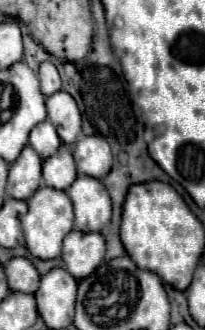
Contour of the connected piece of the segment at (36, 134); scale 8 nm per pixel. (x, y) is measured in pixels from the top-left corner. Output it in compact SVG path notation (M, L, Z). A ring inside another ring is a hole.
M46 119L44 123L38 123L30 131L30 145L36 149L40 159L48 159L58 151L58 147L62 145L62 139L58 137L54 125Z

